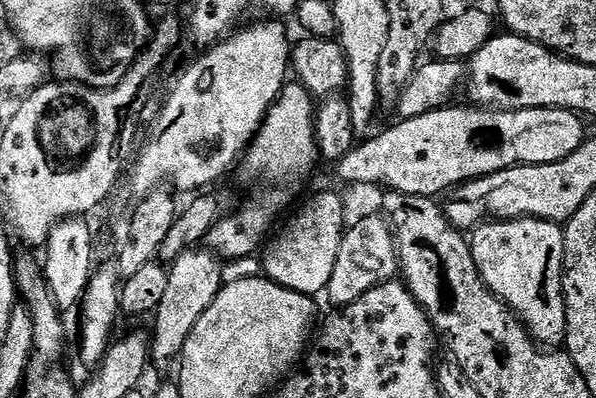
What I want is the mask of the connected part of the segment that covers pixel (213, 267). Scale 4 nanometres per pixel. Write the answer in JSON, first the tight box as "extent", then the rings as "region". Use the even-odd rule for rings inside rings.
{"extent":[149,249,224,360],"region":[[[187,249],[180,258],[169,264],[168,285],[164,298],[158,302],[158,310],[153,312],[154,335],[149,336],[149,354],[156,360],[177,360],[182,354],[184,345],[200,317],[216,301],[222,292],[224,278],[222,279],[223,260],[209,249]]]}

